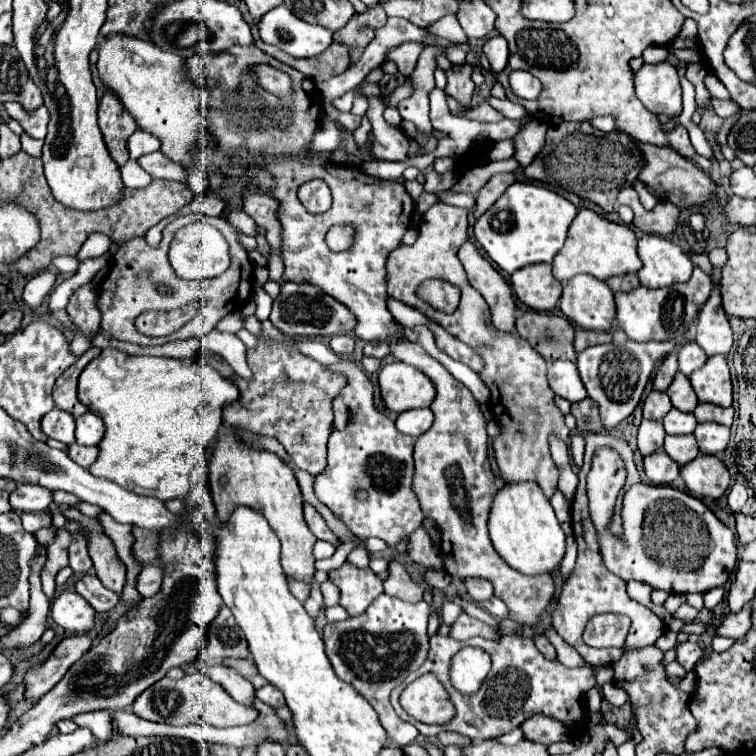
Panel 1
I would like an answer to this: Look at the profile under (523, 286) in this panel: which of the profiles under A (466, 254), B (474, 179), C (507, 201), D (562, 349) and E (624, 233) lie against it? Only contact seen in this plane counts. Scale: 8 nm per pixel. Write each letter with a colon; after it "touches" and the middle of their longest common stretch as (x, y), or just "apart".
A: touches (512, 290)
B: apart
C: touches (529, 264)
D: touches (538, 310)
E: touches (554, 276)

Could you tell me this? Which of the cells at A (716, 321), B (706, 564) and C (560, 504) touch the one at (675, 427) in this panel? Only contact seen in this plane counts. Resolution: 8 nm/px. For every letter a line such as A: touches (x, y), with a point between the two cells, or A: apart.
A: apart
B: apart
C: apart

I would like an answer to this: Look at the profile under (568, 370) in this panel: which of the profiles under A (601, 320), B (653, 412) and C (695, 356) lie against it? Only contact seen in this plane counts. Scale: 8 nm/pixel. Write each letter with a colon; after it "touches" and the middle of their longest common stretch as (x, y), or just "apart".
A: apart
B: apart
C: apart

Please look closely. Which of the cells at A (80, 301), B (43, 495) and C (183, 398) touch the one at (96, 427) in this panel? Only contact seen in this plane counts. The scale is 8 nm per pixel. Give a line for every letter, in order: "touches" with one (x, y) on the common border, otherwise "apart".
A: apart
B: apart
C: touches (102, 422)

